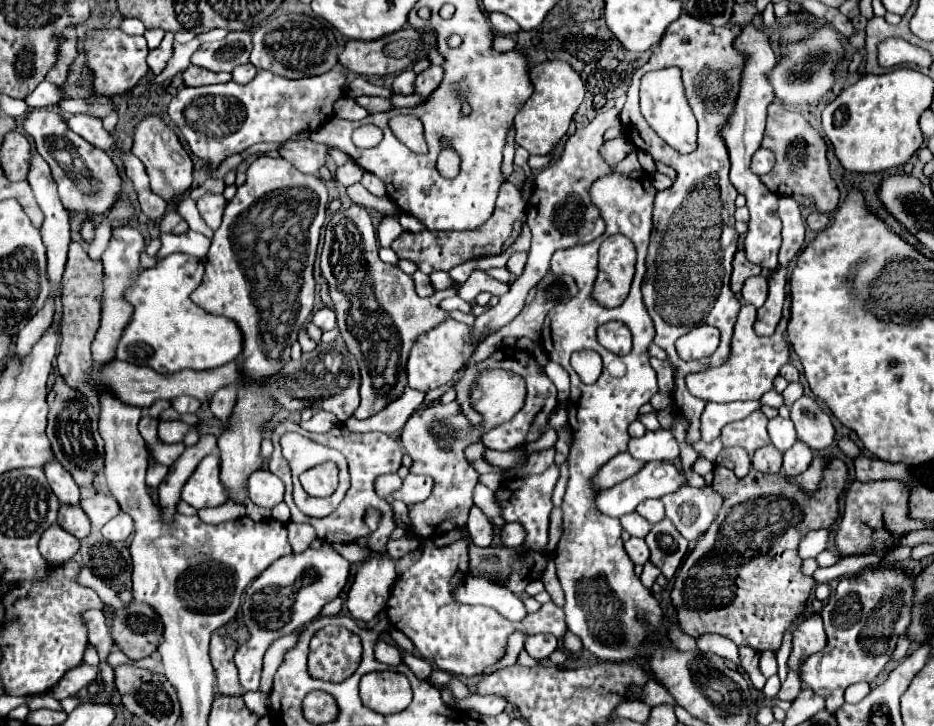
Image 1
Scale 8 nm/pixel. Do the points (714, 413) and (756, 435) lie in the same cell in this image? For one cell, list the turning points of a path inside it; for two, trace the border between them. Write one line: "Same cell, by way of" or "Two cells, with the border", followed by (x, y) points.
Two cells, with the border (720, 436), (722, 429), (728, 423), (748, 418), (752, 414), (752, 412), (761, 409)

